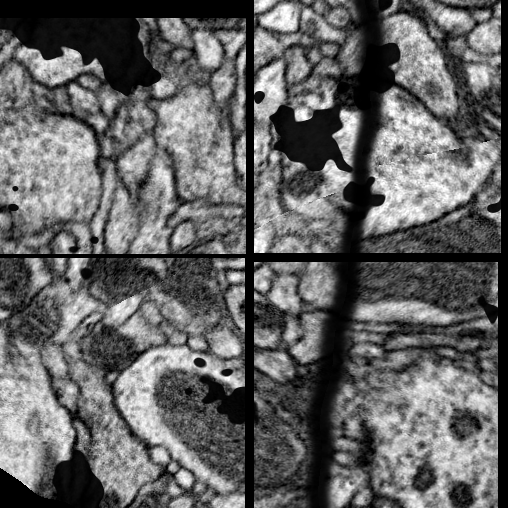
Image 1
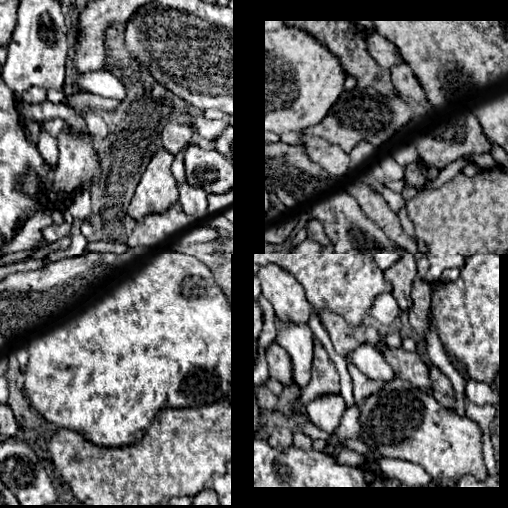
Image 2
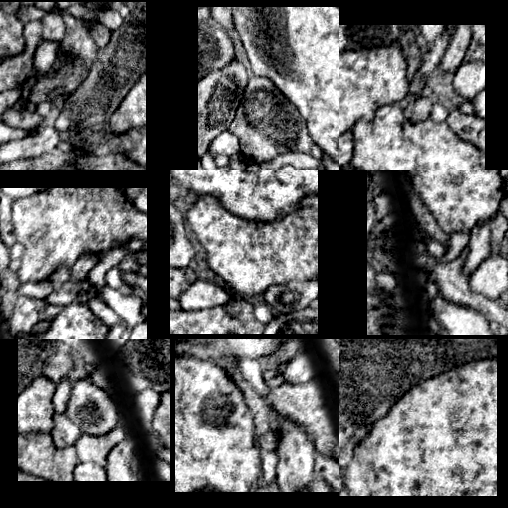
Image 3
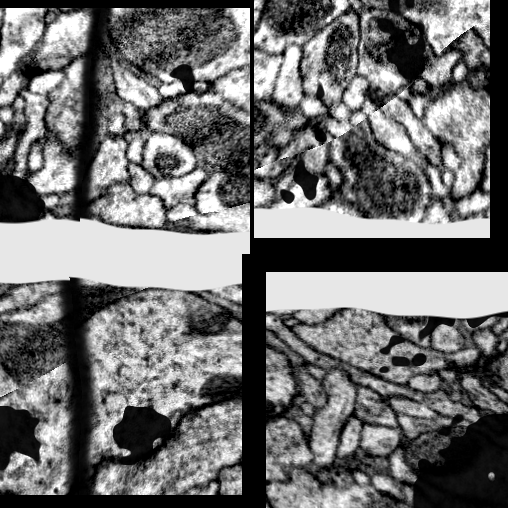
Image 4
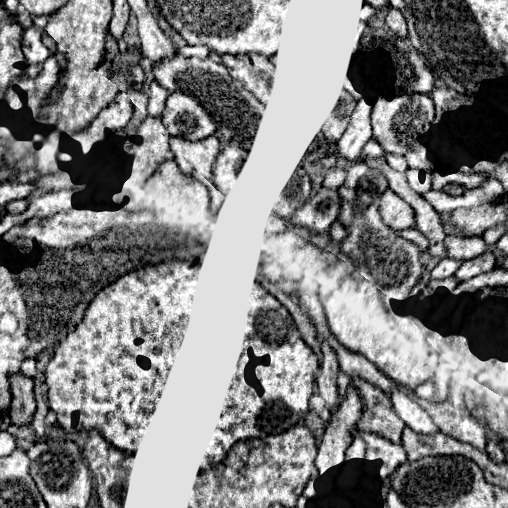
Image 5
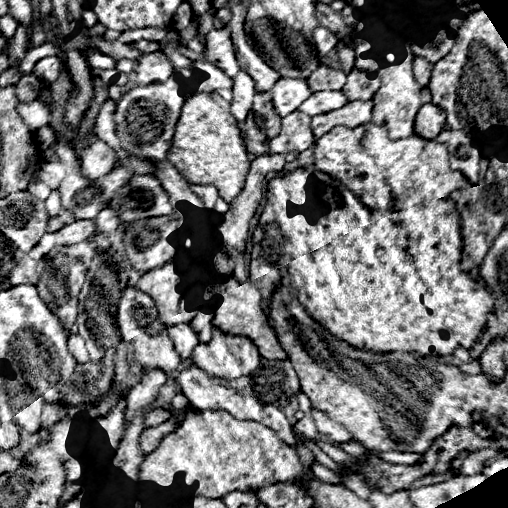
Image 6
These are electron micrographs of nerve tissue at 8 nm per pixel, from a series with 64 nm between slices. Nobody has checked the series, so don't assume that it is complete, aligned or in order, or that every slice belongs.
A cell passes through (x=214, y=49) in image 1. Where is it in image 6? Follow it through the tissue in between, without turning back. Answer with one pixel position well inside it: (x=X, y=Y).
(x=243, y=87)

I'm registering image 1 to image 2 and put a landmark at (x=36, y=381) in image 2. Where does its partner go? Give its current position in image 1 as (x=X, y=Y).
(x=490, y=153)

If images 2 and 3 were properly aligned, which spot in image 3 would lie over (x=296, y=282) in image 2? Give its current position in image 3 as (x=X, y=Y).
(x=312, y=431)

